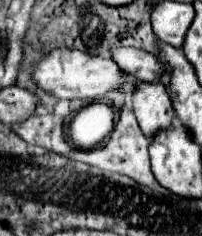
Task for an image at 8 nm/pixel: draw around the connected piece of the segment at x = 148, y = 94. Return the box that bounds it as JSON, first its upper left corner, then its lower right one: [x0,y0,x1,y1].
[132,82,174,140]

